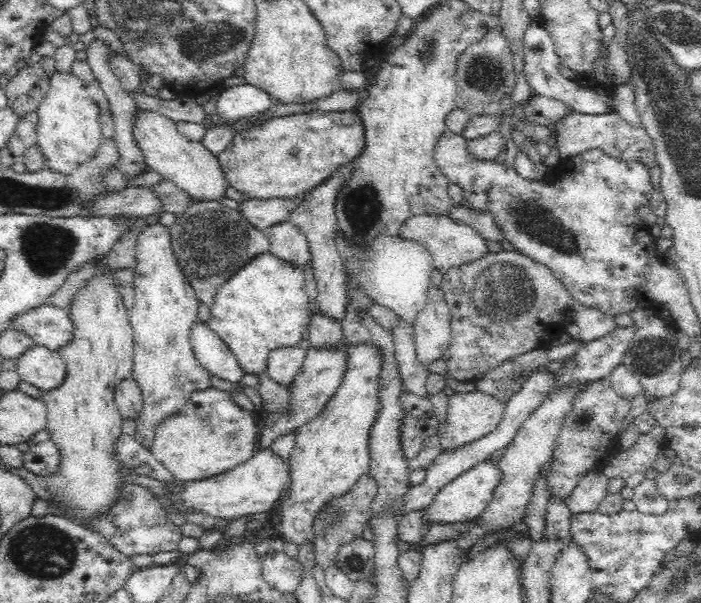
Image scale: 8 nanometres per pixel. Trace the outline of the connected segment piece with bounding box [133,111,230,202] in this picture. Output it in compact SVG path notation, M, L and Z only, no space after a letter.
M138 111L133 124L133 137L149 170L157 172L163 179L169 179L193 200L206 202L226 198L226 188L230 185L226 183L217 156L210 153L202 141L194 142L184 138L172 119L157 112Z

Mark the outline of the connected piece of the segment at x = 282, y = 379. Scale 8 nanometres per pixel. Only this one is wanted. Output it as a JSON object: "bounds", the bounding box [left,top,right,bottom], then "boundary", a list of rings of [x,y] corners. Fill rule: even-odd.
{"bounds":[265,346,307,386],"boundary":[[[296,346],[271,350],[267,358],[265,372],[282,386],[289,386],[299,373],[307,350]]]}

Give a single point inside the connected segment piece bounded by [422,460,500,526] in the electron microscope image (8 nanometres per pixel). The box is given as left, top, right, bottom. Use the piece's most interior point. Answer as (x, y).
(464, 498)

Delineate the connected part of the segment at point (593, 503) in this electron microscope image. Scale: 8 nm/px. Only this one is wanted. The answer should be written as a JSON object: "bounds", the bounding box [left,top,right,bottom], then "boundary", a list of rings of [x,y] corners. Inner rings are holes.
{"bounds":[565,470,608,514],"boundary":[[[601,470],[587,472],[565,498],[565,505],[574,514],[596,511],[602,499],[608,494],[608,479]]]}

